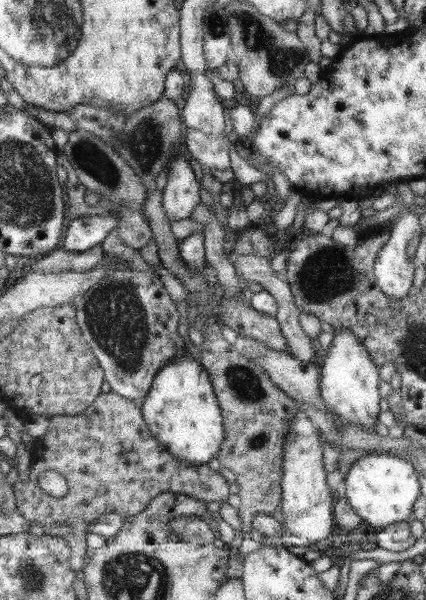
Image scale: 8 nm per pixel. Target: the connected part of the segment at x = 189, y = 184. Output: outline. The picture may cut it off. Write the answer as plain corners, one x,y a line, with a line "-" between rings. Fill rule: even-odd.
174,155
167,164
167,183
162,192
162,206
170,222
189,218
191,210
196,208
198,183
182,156

